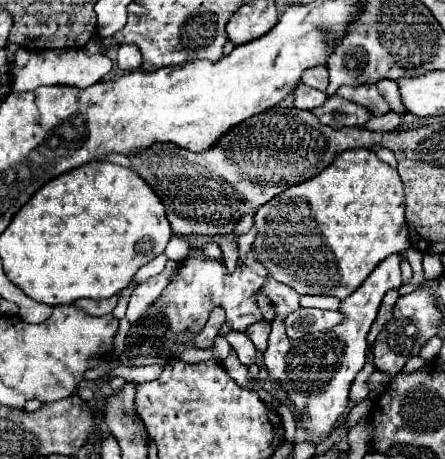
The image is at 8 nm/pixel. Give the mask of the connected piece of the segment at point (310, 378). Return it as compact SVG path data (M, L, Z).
M389 255L389 259L381 261L373 275L369 275L369 279L357 289L353 291L353 295L349 295L349 299L341 301L339 311L343 313L343 321L339 325L335 325L333 329L325 331L325 337L303 337L303 339L289 339L285 337L285 323L283 317L275 315L273 323L271 323L271 335L269 335L269 345L265 349L265 367L269 369L269 377L279 381L283 385L283 389L289 393L289 399L295 405L295 413L301 419L301 423L305 425L305 429L309 429L315 437L325 439L341 421L341 417L347 411L347 403L349 403L349 387L355 379L355 375L361 371L361 367L365 365L367 357L367 333L377 317L379 305L383 295L393 289L393 287L401 287L401 255Z

